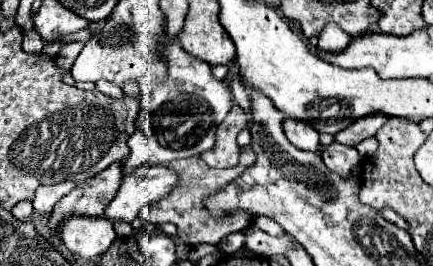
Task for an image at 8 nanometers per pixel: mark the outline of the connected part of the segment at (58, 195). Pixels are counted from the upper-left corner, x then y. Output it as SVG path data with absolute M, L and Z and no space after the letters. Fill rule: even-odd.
M64 181L64 183L56 183L56 185L42 185L38 187L36 195L34 195L34 211L36 213L50 213L52 207L66 195L70 193L78 183L76 181Z

